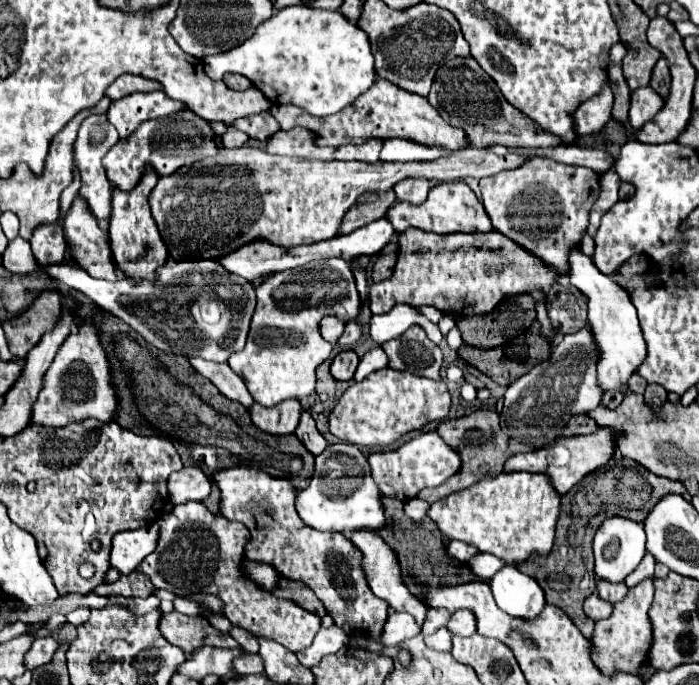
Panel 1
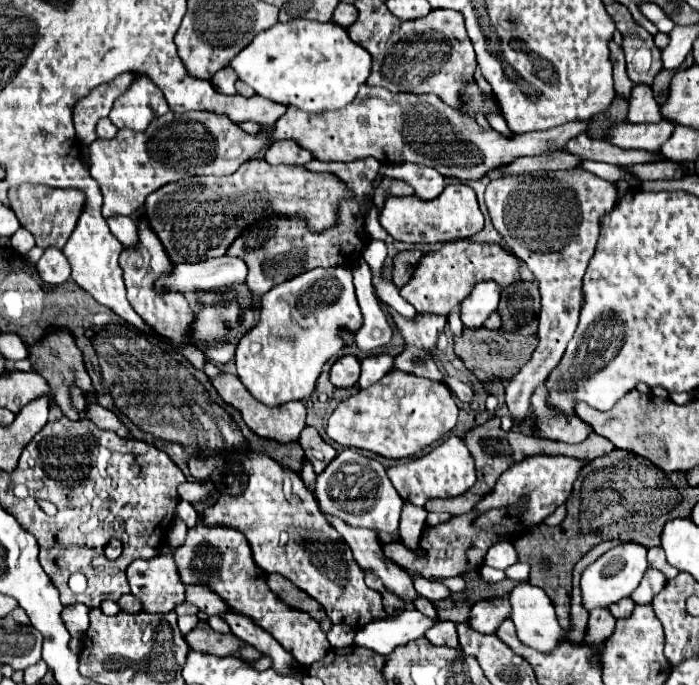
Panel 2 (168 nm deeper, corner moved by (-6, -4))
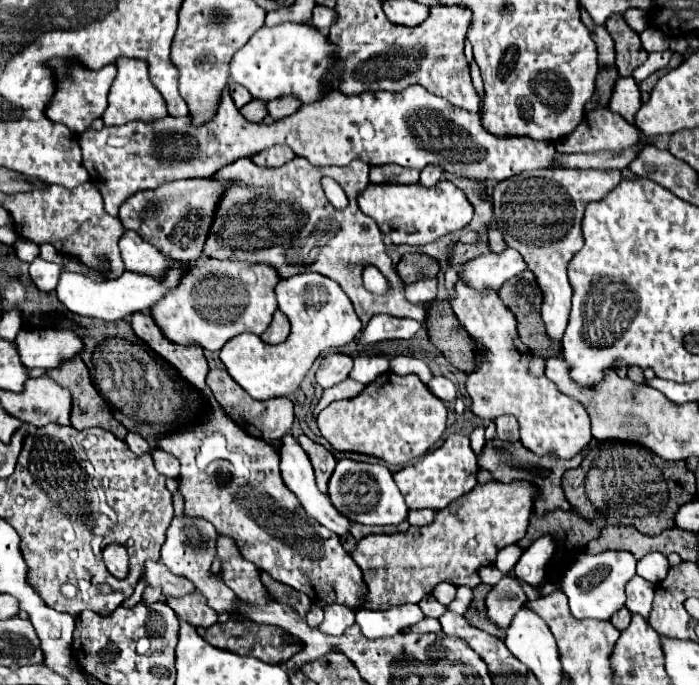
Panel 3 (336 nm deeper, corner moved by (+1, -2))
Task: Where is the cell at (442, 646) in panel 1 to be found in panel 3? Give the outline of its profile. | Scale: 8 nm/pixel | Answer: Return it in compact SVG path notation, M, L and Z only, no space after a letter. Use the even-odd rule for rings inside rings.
M426 617L426 619L422 619L420 623L412 625L412 627L410 627L410 631L414 631L414 633L440 633L442 629L440 629L440 623L438 623L438 619Z

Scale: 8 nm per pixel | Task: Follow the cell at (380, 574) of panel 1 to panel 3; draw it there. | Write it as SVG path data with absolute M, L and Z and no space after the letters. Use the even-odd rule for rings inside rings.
M284 435L282 437L282 445L280 445L280 473L282 473L282 481L286 483L286 487L298 497L298 501L304 507L304 511L312 519L316 519L320 525L328 527L334 533L348 533L350 521L344 515L338 513L338 509L330 503L330 499L324 493L320 493L320 489L316 487L316 481L314 481L312 463L308 461L308 455L304 453L304 449L300 447L300 443L292 435Z

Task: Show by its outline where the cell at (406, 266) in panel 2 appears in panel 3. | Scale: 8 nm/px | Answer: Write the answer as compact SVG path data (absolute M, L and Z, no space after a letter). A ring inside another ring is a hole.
M416 253L416 255L404 255L396 269L398 269L404 283L416 283L422 279L436 279L440 265L434 257L428 257L424 253Z

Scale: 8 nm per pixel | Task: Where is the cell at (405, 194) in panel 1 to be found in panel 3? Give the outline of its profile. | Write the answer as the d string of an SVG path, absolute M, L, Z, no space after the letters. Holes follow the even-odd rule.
M426 165L426 167L422 169L422 175L420 175L420 185L432 187L432 185L436 185L440 179L442 179L442 169L436 167L436 165Z

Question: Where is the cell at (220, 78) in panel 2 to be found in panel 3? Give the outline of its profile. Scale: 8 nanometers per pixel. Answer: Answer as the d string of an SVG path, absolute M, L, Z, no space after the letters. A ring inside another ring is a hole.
M412 85L400 93L390 91L368 91L360 95L342 95L340 91L330 91L328 97L324 95L320 101L302 105L296 113L276 121L274 125L256 125L246 121L240 111L236 109L228 89L224 89L222 103L218 113L204 129L196 129L188 125L188 117L164 117L160 121L144 123L132 121L120 127L104 127L100 131L86 129L80 133L80 149L84 155L84 167L90 173L90 181L96 183L104 197L104 209L116 217L120 203L144 189L156 189L162 183L176 181L176 179L194 179L194 177L210 177L218 169L228 163L234 163L242 157L252 157L254 153L274 147L274 145L288 145L296 155L306 157L312 165L348 165L354 159L360 159L368 165L384 165L384 163L398 163L402 167L424 169L426 165L440 165L444 171L454 173L458 177L468 177L470 181L490 181L500 183L512 175L532 169L554 169L554 155L552 143L542 141L528 141L528 137L492 137L480 125L478 113L468 113L460 107L450 105L442 97L426 91L420 85Z

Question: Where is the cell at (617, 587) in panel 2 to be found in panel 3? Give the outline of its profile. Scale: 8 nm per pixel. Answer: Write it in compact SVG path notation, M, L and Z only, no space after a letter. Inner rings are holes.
M606 551L606 553L598 553L598 555L590 555L590 553L574 555L568 569L562 573L560 581L556 585L547 581L539 591L535 591L520 579L518 579L518 582L522 585L529 601L554 591L562 591L568 597L570 611L572 611L574 617L578 617L578 619L592 617L592 619L600 619L600 621L610 621L610 617L624 607L624 601L626 601L624 585L634 575L636 575L636 559L630 553L626 553L626 551Z

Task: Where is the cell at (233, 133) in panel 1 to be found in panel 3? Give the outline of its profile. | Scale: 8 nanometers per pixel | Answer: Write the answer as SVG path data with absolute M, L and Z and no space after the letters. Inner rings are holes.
M252 99L248 105L244 105L244 107L240 109L240 113L242 113L248 121L252 121L252 123L262 123L262 119L268 115L268 111L266 111L266 101Z

